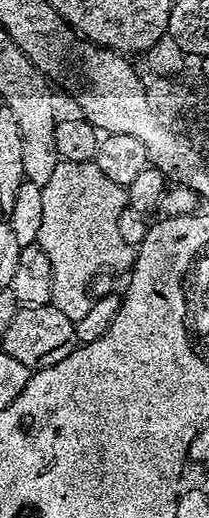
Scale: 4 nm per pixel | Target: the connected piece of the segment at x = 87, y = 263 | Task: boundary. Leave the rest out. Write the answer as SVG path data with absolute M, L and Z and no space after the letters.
M62 160L55 166L52 176L42 189L42 217L38 231L37 245L42 248L51 263L51 294L49 303L60 310L69 320L78 321L88 314L92 296L86 293L86 287L93 282L94 276L105 268L114 268L122 260L128 248L118 236L118 216L127 203L127 189L112 182L93 162L77 164L71 160Z

